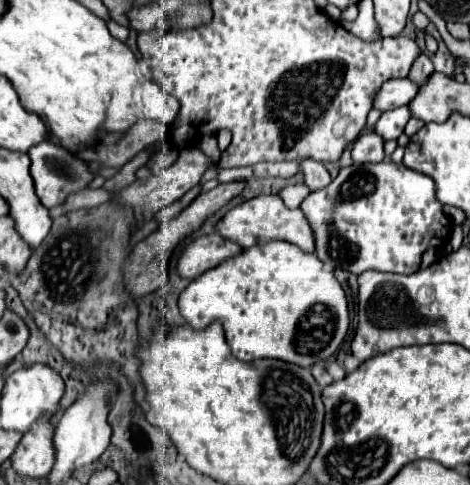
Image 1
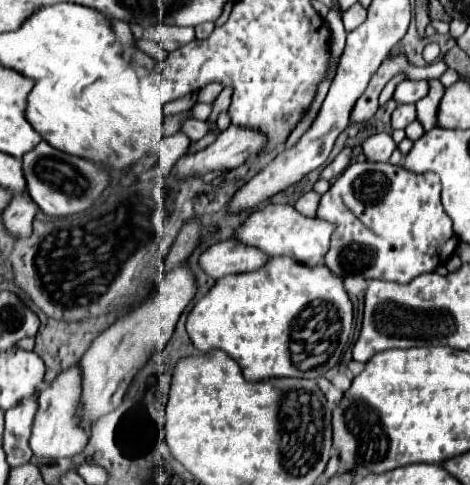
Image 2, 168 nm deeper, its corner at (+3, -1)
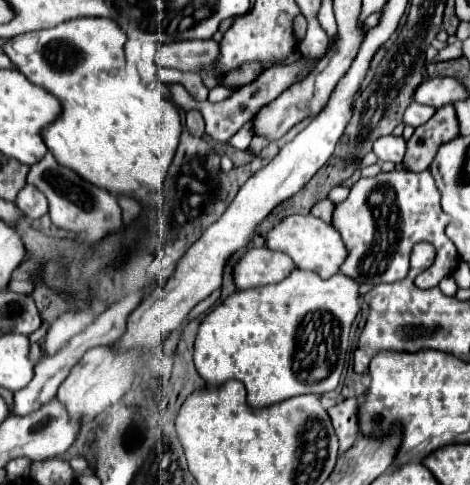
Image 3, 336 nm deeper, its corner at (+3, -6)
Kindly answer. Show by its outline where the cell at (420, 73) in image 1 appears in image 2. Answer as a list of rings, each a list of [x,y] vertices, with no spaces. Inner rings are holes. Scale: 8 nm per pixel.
[[[430,80],[430,94],[422,100],[416,102],[418,108],[418,120],[424,126],[424,132],[430,132],[432,128],[438,128],[438,104],[444,96],[444,86],[440,84],[440,80]]]

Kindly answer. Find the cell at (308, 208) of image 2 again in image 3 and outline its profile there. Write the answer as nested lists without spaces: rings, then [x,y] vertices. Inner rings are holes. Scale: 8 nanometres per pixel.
[[[322,199],[322,201],[318,201],[318,203],[312,207],[310,213],[312,213],[314,217],[330,223],[330,219],[332,219],[332,207],[334,207],[334,203],[332,203],[330,199]]]

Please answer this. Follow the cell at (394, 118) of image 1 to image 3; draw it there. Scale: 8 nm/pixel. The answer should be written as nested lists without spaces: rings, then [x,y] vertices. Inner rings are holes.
[[[410,103],[410,107],[404,111],[404,119],[402,123],[404,125],[412,125],[412,127],[418,127],[422,123],[426,123],[432,115],[434,115],[434,107],[428,107],[428,105],[420,105],[420,103]]]

